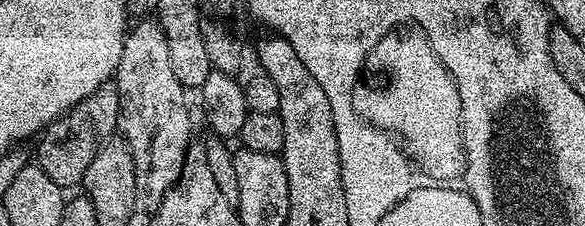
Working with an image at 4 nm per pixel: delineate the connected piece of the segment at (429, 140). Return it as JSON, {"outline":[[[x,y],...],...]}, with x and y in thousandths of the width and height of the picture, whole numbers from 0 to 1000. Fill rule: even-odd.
{"outline":[[[704,115],[667,137],[631,221],[626,292],[632,310],[672,323],[662,407],[648,416],[627,394],[610,407],[614,465],[631,500],[631,527],[675,566],[691,597],[699,655],[709,677],[709,739],[740,779],[745,792],[740,801],[785,801],[800,739],[786,571],[783,381],[776,381],[776,345],[762,292],[756,292],[730,159]],[[648,442],[653,487],[641,469]]]}

